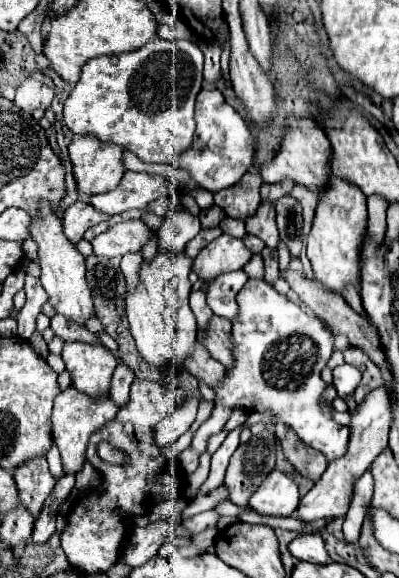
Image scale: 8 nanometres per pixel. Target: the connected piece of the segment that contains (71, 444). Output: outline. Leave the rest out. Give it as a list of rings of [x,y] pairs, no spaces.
[[[67,388],[65,392],[61,392],[55,398],[55,406],[53,406],[53,440],[61,452],[61,460],[63,460],[63,472],[77,476],[77,472],[81,472],[87,456],[87,440],[91,438],[91,434],[95,434],[97,430],[101,430],[101,426],[109,424],[109,420],[115,418],[115,414],[119,412],[119,408],[113,404],[111,398],[101,398],[101,400],[91,400],[89,396],[77,392],[75,388]]]

